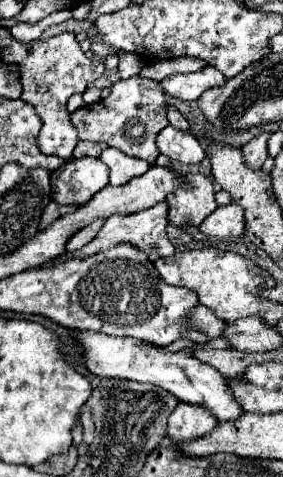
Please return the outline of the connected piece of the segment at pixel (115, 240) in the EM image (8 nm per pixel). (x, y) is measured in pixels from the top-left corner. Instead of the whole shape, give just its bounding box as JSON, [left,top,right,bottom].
[44,201,174,267]

